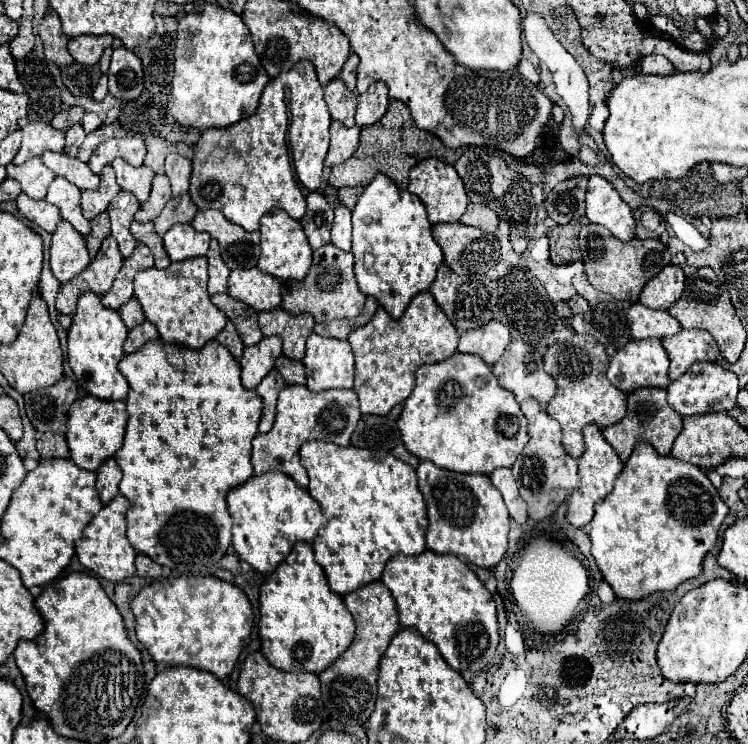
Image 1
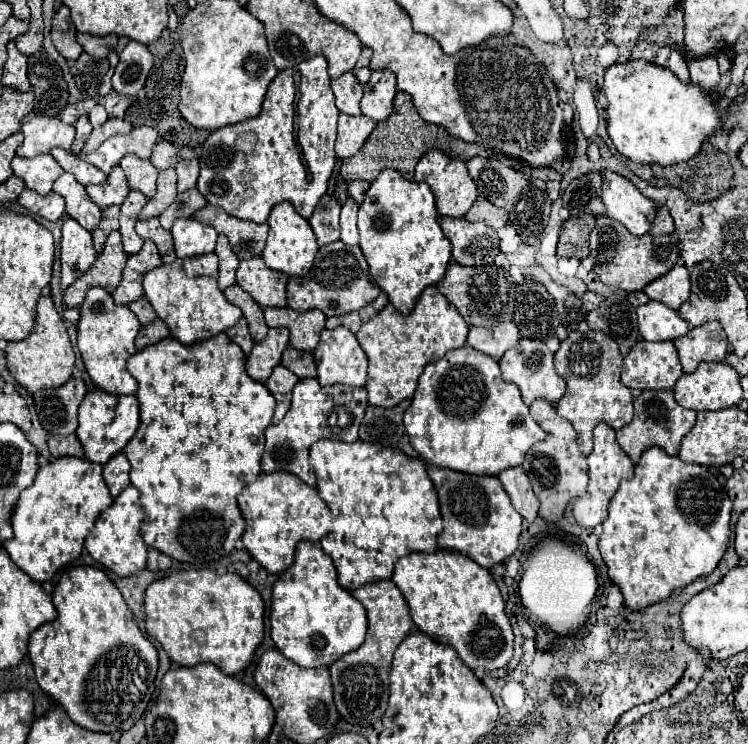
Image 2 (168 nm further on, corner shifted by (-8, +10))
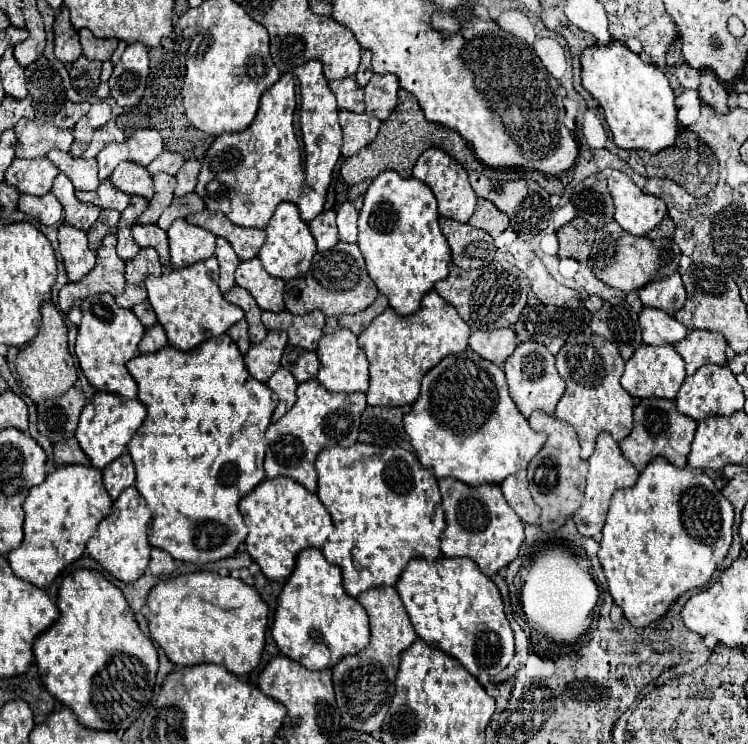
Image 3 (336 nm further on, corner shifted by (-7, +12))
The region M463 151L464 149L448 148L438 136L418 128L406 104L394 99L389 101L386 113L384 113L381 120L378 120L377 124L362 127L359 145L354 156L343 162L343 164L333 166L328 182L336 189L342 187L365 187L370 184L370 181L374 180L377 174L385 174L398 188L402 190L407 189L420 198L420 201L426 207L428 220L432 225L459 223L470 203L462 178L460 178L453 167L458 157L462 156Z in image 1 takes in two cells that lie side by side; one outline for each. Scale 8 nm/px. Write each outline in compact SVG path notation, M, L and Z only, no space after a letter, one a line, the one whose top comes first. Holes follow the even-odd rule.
M394 99L389 101L386 113L377 124L362 127L359 145L354 156L343 164L333 166L328 182L336 189L365 187L380 173L388 176L398 188L405 190L409 183L410 170L416 164L426 158L437 158L444 164L454 165L463 151L464 149L448 148L438 136L418 128L406 104Z
M426 158L412 167L407 190L420 198L426 207L428 220L432 225L459 223L470 203L462 178L456 173L456 169L453 165L444 164L437 158Z

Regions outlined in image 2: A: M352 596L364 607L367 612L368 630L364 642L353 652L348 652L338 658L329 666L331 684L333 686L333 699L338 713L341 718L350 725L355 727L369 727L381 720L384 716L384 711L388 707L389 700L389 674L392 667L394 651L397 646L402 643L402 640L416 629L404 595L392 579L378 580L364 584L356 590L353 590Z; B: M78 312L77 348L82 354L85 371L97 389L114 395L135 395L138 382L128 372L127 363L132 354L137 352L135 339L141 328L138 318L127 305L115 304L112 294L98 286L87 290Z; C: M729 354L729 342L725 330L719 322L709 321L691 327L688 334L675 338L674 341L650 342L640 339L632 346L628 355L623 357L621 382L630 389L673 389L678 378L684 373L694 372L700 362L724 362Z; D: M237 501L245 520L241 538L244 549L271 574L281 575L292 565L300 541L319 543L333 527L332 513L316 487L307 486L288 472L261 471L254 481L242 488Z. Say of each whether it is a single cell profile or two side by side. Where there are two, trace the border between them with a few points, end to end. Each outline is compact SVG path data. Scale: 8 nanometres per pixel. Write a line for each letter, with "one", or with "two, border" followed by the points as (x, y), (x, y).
A: one
B: one
C: two, border (673, 341), (678, 357), (684, 372)
D: one

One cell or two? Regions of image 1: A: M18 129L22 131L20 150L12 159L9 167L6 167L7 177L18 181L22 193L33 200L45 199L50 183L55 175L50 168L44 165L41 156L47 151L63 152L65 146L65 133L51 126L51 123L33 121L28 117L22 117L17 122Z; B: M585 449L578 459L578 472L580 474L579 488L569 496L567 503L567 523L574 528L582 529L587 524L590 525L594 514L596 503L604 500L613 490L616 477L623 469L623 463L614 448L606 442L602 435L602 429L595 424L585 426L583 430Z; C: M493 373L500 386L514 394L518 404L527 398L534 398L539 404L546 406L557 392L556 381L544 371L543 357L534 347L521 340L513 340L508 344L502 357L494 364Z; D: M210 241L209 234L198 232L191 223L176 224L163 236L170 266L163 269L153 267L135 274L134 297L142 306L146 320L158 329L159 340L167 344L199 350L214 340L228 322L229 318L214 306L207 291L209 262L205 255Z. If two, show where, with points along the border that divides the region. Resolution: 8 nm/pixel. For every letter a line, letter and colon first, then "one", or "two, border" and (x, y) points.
A: two, border (40, 157), (30, 157), (21, 164), (12, 163)
B: one
C: one
D: two, border (204, 256), (189, 257), (181, 261), (171, 262)

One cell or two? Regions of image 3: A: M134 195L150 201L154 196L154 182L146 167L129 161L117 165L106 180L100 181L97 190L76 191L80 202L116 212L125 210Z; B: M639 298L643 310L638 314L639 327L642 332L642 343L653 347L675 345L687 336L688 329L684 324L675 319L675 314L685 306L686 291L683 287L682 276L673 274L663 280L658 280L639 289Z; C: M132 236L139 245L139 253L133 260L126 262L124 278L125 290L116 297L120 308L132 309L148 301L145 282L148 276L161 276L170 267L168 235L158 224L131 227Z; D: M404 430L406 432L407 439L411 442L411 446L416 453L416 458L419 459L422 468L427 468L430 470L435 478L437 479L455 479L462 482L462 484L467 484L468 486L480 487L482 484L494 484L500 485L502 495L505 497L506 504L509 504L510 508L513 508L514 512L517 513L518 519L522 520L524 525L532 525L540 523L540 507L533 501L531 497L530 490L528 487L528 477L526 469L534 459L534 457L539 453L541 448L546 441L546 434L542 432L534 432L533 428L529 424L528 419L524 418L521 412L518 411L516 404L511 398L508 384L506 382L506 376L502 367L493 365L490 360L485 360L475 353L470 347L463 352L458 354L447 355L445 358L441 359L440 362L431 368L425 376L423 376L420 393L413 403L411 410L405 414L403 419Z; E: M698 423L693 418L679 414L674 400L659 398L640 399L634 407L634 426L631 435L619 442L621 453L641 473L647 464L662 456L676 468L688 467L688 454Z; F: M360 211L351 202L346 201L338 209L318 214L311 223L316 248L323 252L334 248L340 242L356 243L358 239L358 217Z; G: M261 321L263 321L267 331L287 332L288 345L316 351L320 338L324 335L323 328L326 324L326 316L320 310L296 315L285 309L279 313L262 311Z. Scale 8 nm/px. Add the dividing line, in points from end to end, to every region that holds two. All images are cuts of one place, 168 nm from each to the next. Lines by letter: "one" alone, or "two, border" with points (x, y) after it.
A: two, border (109, 177), (109, 182), (114, 187), (130, 196)
B: two, border (644, 307), (657, 307), (673, 317)
C: two, border (139, 249), (151, 247), (157, 253), (158, 260), (165, 268)
D: two, border (525, 471), (519, 470), (507, 476), (499, 484)
E: one
F: two, border (336, 212), (335, 223), (339, 241)
G: one

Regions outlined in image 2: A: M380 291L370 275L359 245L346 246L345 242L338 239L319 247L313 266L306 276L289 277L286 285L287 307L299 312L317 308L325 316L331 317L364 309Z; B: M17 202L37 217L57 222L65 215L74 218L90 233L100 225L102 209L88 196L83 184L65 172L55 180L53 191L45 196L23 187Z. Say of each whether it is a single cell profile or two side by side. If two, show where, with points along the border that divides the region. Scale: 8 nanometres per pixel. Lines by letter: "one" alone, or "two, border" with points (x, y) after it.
A: one
B: two, border (52, 191), (63, 199), (66, 214)

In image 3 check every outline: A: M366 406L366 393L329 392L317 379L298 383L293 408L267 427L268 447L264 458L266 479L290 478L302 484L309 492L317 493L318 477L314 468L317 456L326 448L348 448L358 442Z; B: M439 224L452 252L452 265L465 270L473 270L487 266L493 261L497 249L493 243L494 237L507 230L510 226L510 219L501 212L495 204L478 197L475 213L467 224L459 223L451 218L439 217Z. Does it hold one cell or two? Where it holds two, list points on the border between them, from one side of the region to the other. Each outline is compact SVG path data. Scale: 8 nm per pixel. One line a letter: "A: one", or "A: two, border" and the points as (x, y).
A: one
B: two, border (467, 223), (486, 231), (493, 237)

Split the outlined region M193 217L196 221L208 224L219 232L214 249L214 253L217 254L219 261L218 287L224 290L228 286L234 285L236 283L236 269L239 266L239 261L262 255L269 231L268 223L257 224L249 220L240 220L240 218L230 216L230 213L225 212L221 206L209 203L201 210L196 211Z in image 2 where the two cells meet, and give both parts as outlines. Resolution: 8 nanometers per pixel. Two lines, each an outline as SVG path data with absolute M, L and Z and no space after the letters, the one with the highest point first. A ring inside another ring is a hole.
M209 203L196 211L193 217L196 221L214 227L219 234L225 234L239 261L262 255L269 231L268 223L240 220L230 216L221 206Z
M225 234L218 235L214 253L217 254L219 261L218 287L224 290L236 283L236 269L239 266L239 259L230 247Z

